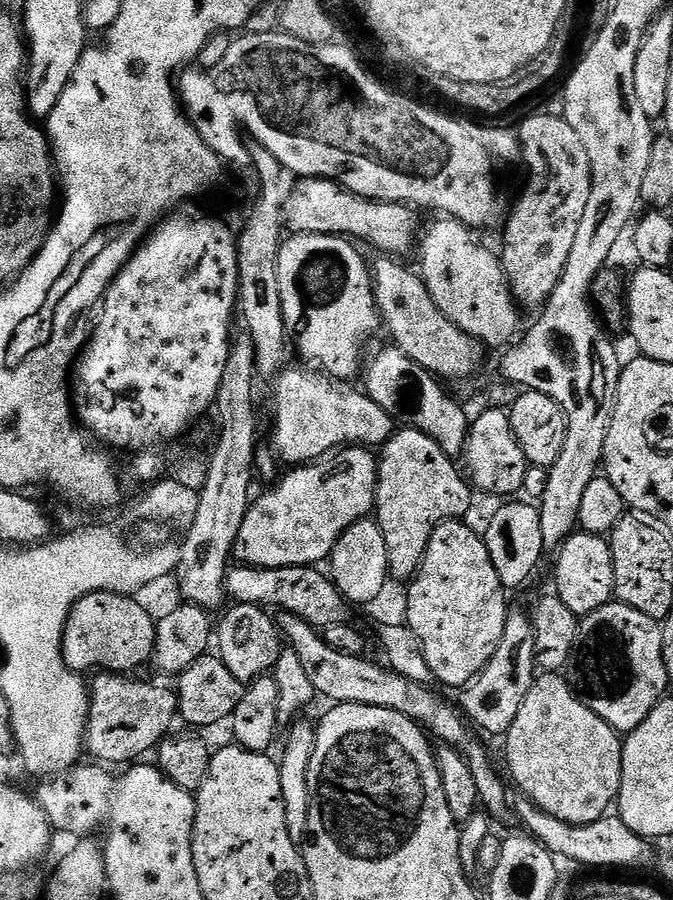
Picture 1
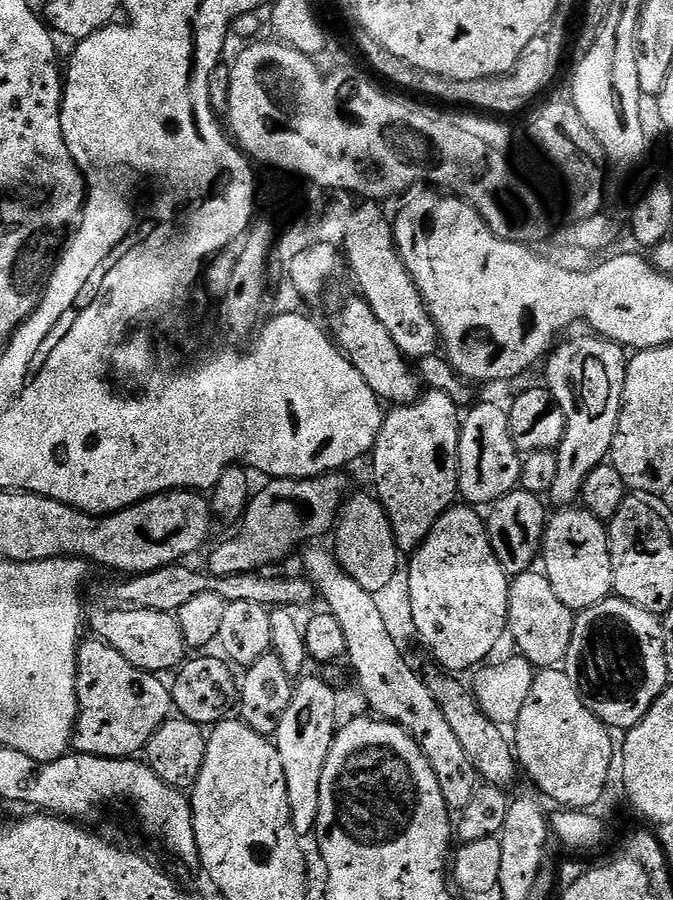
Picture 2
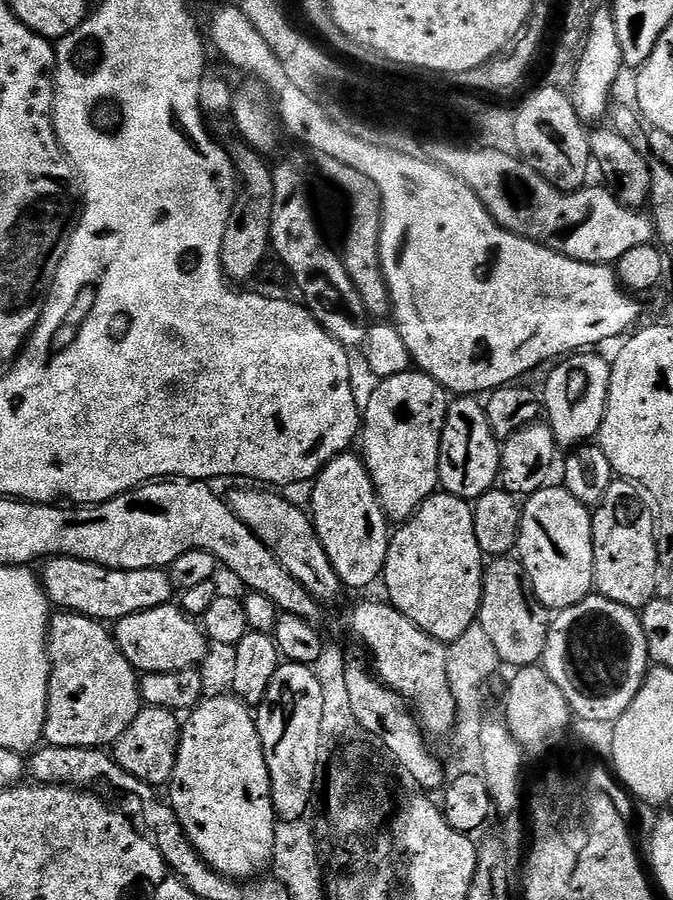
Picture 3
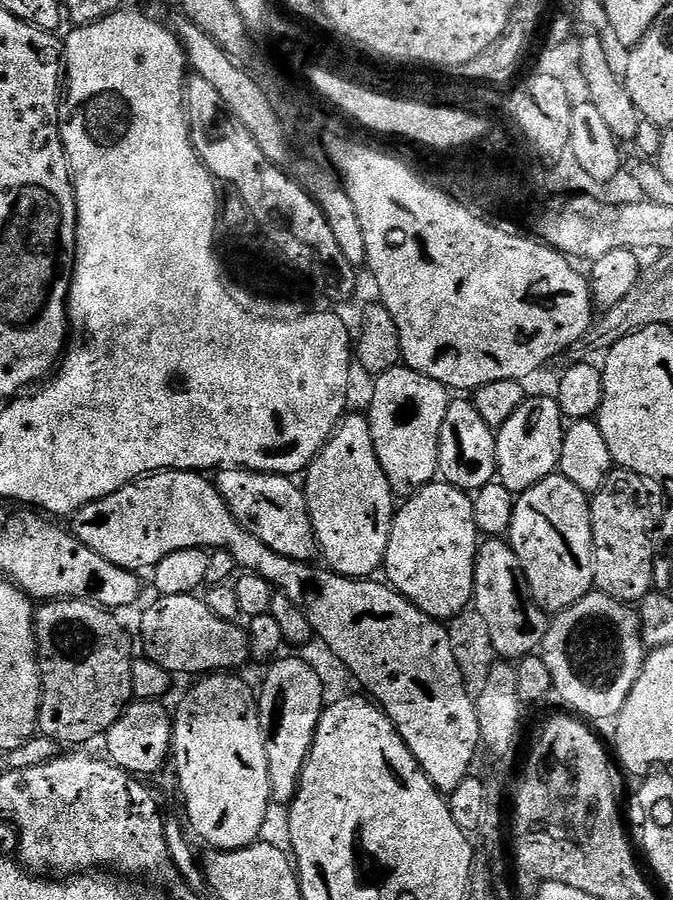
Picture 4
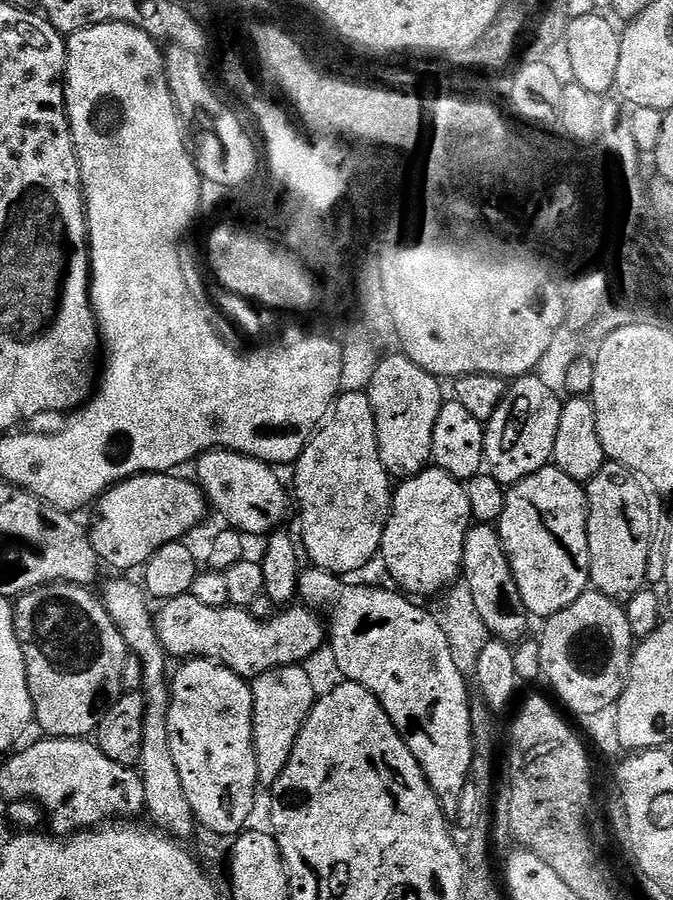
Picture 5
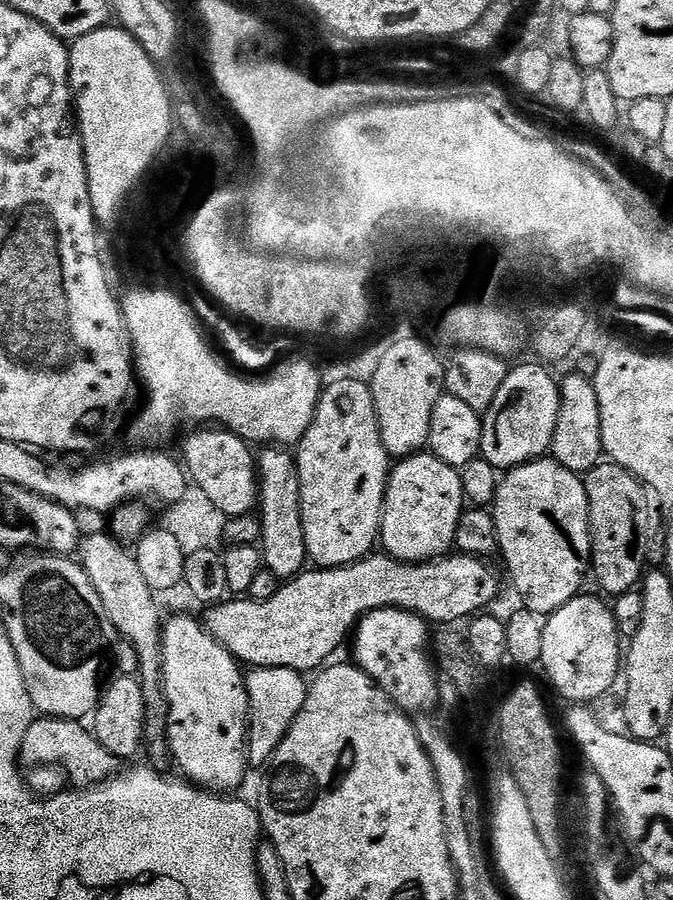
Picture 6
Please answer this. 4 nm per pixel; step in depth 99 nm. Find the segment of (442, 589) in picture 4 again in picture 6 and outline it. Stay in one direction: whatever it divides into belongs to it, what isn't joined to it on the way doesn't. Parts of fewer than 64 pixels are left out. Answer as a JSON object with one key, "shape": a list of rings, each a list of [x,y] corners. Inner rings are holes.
{"shape":[[[417,454],[414,456],[407,456],[399,461],[400,464],[391,469],[388,478],[388,489],[384,495],[384,513],[380,519],[380,538],[379,543],[384,544],[383,551],[387,555],[391,556],[393,560],[398,560],[402,564],[426,564],[429,562],[441,559],[453,551],[456,542],[456,531],[458,530],[458,522],[460,521],[460,516],[466,511],[466,499],[464,496],[464,487],[460,481],[461,473],[455,468],[446,466],[446,462],[442,462],[438,457],[431,454]]]}

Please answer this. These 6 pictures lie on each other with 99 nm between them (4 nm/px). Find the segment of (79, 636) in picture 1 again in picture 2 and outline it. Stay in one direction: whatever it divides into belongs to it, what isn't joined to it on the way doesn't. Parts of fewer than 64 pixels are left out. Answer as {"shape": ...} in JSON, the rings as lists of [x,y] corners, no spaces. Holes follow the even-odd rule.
{"shape":[[[112,608],[104,611],[108,612],[102,613],[96,620],[96,628],[100,631],[97,632],[99,639],[110,645],[118,654],[122,654],[132,663],[133,668],[153,674],[165,674],[164,672],[168,671],[171,673],[179,669],[185,659],[186,645],[180,637],[175,615],[137,608]]]}

